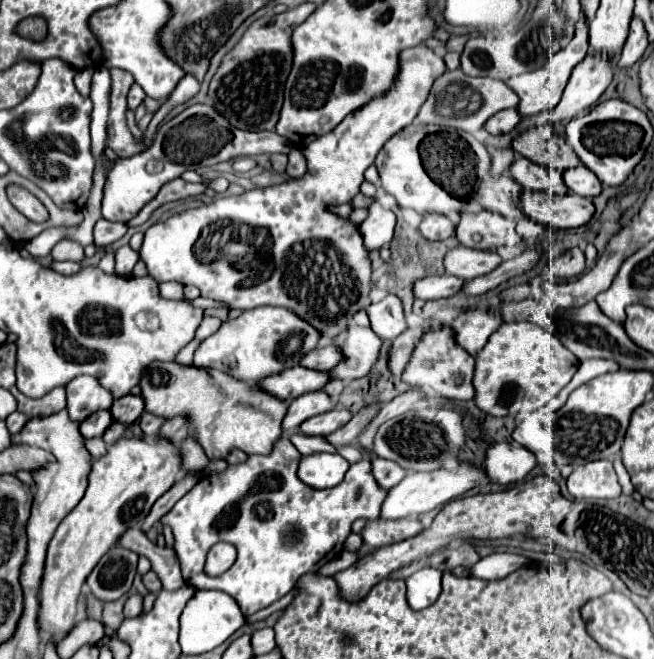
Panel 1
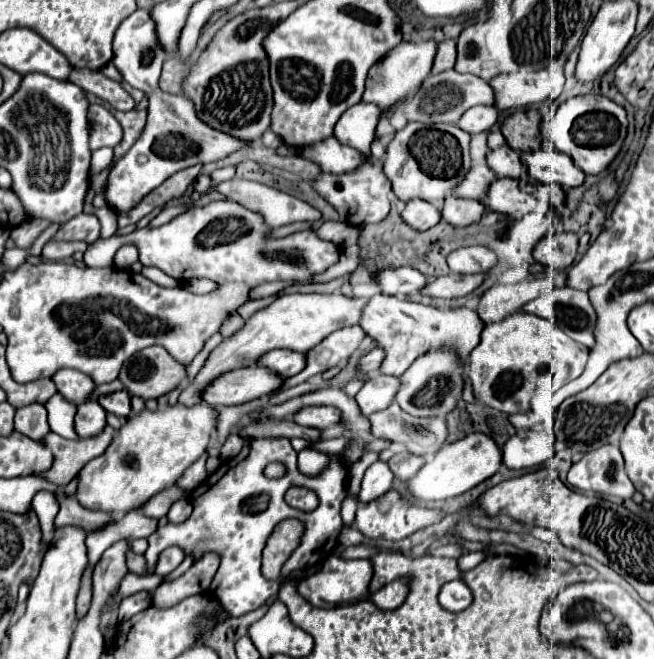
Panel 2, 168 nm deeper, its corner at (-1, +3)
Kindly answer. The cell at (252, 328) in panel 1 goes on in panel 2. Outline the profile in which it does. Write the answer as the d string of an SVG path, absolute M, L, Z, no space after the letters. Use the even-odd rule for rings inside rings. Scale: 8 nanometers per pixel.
M283 294L279 296L271 306L255 312L247 324L231 338L227 338L221 346L217 346L203 370L197 374L191 386L187 386L179 402L185 406L191 404L191 392L201 392L213 378L219 374L231 370L231 368L243 368L243 366L255 366L257 358L263 356L269 350L277 348L289 348L295 352L307 352L313 346L317 346L323 338L327 338L331 332L359 324L359 316L363 312L363 304L367 304L367 298L349 298L343 294ZM187 398L187 400L183 400Z

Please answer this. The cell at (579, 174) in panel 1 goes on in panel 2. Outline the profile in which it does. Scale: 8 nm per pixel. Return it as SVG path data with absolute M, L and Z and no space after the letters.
M539 148L535 152L521 154L527 176L543 184L559 184L561 188L581 186L585 174L573 164L573 160L555 148Z

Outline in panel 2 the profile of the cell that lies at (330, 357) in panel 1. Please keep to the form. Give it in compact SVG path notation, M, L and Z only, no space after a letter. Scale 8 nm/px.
M275 350L267 352L263 360L259 360L259 366L275 372L277 376L289 378L295 376L305 368L305 354L303 352L291 352L291 350Z

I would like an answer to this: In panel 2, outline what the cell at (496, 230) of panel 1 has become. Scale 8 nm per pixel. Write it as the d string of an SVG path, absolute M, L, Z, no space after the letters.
M447 196L445 206L441 210L441 218L453 226L467 226L467 224L477 222L483 212L485 212L485 206L479 204L479 200Z

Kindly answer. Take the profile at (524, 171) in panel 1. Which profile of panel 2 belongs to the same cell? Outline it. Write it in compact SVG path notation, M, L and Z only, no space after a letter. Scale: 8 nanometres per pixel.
M503 144L503 146L495 148L495 150L489 150L487 152L487 164L499 178L501 176L505 176L505 178L521 178L525 174L519 152L515 152L507 144Z

